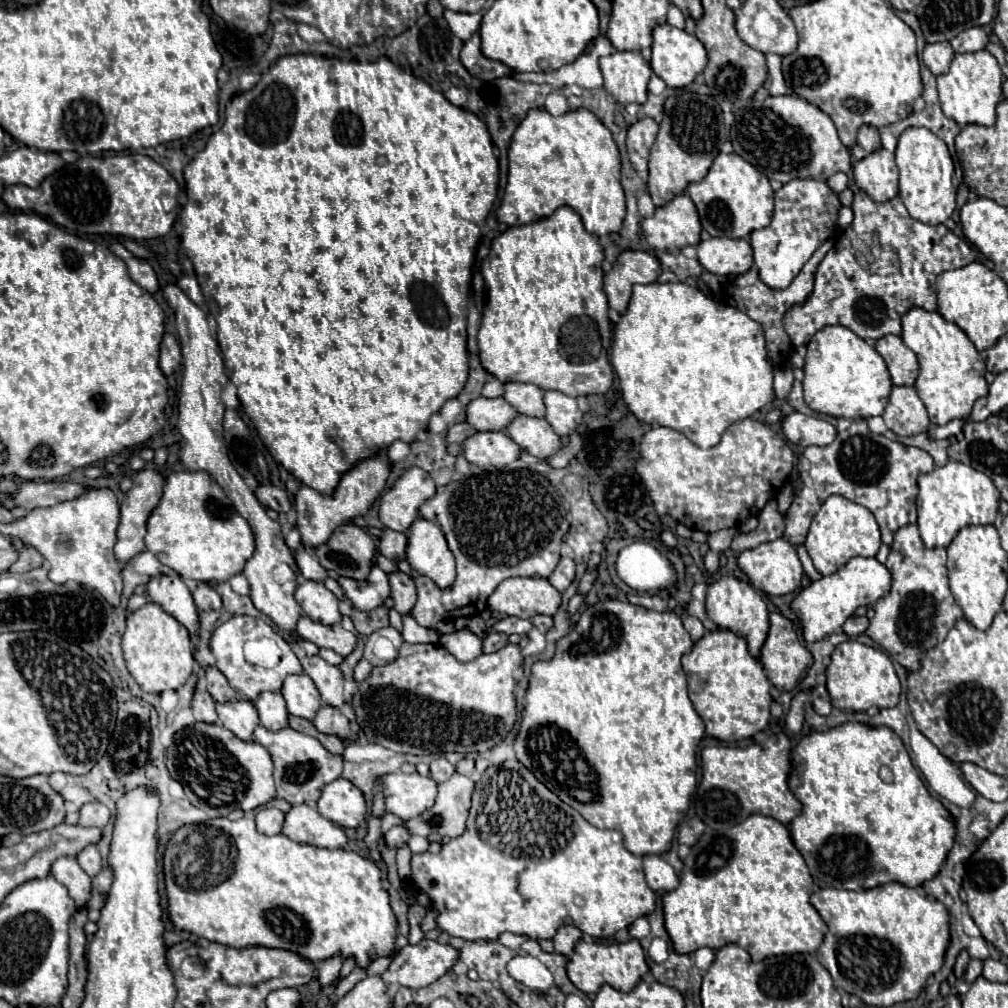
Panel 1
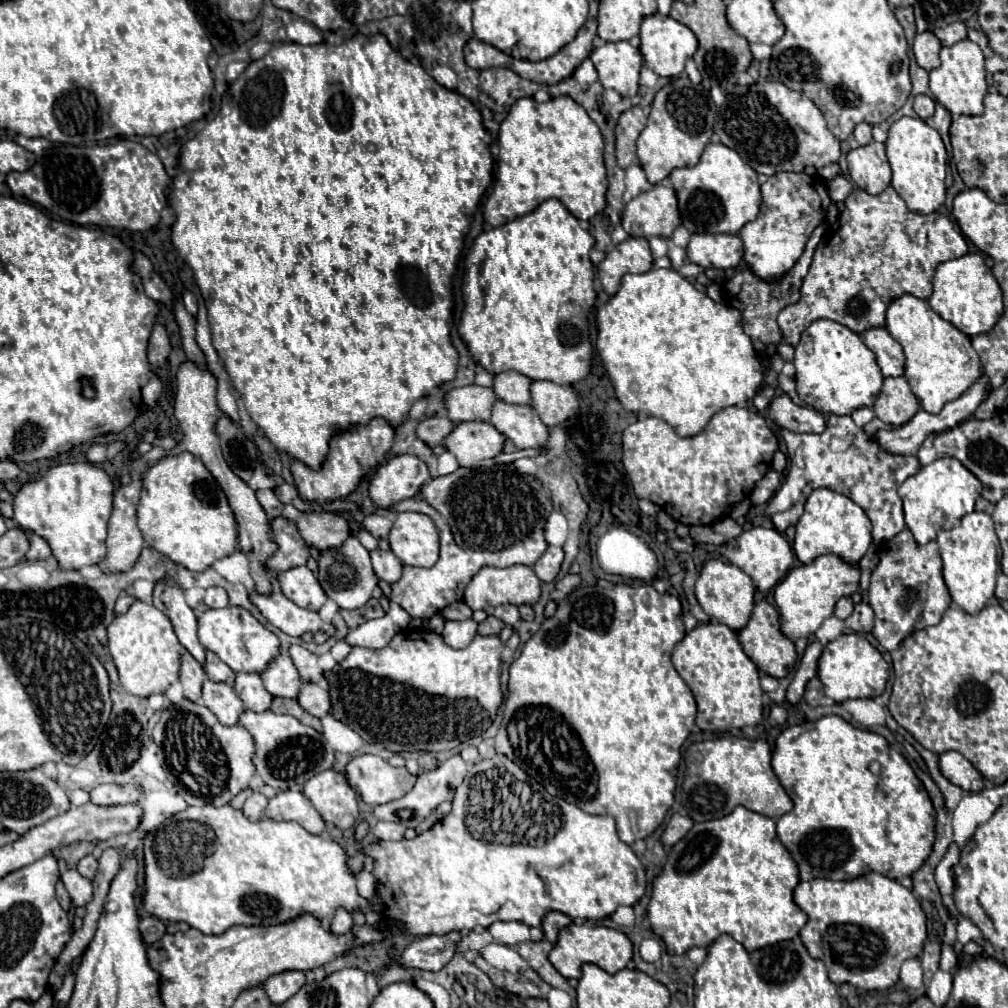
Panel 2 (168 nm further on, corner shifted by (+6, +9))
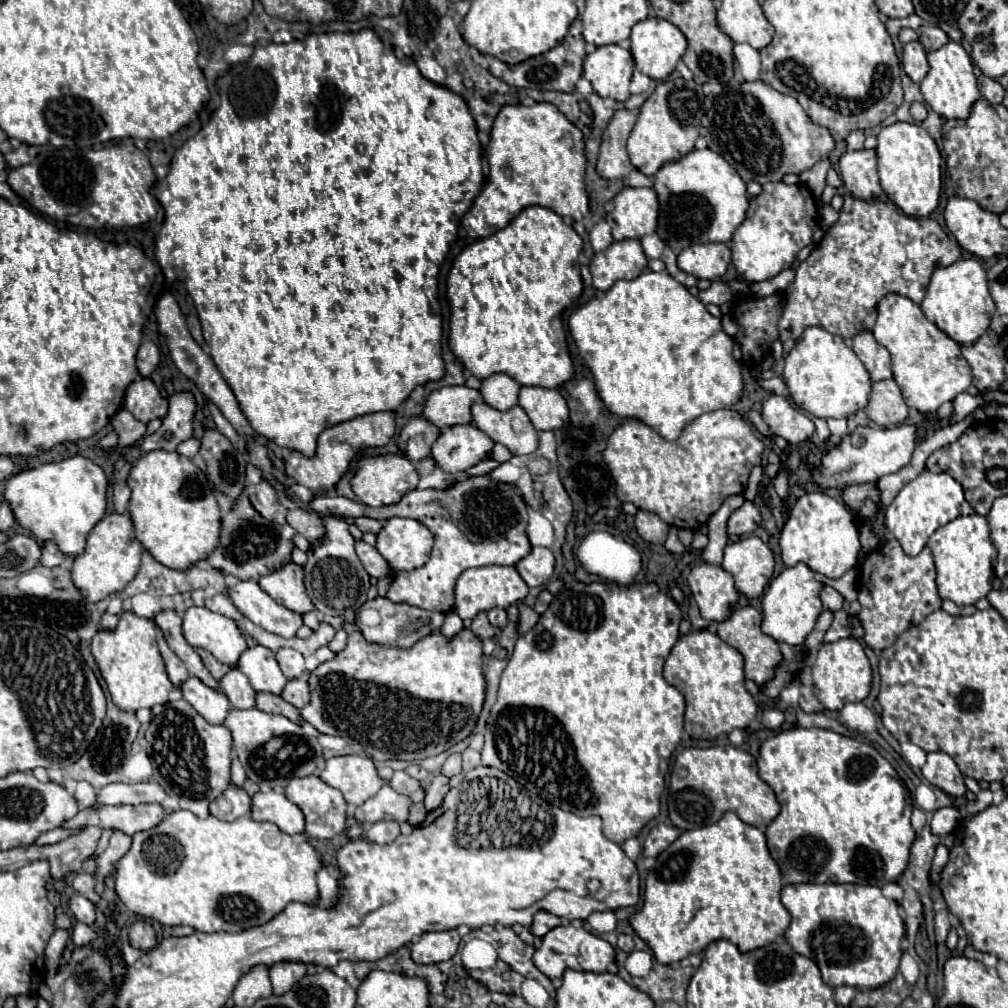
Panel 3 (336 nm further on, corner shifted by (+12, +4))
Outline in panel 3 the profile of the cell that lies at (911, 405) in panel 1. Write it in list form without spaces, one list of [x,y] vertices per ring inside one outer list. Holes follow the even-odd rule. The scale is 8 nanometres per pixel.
[[[894,380],[874,382],[870,402],[864,410],[872,422],[886,428],[902,424],[908,418],[908,406],[904,402],[902,390]]]

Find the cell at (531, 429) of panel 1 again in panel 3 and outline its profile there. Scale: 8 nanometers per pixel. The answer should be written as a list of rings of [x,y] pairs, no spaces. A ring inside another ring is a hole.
[[[476,404],[472,406],[472,418],[484,434],[488,434],[494,442],[504,444],[514,456],[532,454],[538,450],[538,432],[520,406],[500,412],[488,404]]]

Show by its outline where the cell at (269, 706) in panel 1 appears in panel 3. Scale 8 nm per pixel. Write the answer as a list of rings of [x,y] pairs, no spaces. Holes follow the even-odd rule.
[[[232,668],[232,670],[220,680],[220,686],[222,686],[224,694],[228,696],[228,700],[232,702],[234,708],[246,710],[246,708],[254,708],[254,706],[256,706],[256,692],[254,692],[254,688],[250,686],[248,678],[246,678],[238,668]]]

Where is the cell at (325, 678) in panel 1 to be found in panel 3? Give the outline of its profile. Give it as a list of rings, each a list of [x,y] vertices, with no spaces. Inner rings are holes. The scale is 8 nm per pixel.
[[[280,648],[276,652],[276,660],[286,678],[304,678],[308,672],[304,666],[304,656],[292,648]]]

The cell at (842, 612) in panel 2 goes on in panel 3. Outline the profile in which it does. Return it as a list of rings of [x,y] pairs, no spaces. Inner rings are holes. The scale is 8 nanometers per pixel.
[[[824,586],[820,592],[820,598],[822,598],[824,608],[830,612],[838,612],[844,608],[844,598],[832,586]]]

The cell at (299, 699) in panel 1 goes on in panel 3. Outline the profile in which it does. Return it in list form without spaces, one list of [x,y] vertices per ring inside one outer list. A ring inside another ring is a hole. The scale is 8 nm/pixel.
[[[250,646],[238,660],[238,670],[242,670],[256,692],[282,694],[288,678],[282,674],[276,656],[264,646]]]

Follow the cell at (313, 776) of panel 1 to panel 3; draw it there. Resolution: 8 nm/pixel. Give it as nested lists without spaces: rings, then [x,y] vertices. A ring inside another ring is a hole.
[[[258,708],[230,710],[224,722],[234,738],[234,750],[246,776],[260,786],[260,790],[282,792],[290,778],[304,778],[316,772],[322,760],[322,746],[316,738],[302,734],[302,728],[292,720],[276,714],[266,714]]]

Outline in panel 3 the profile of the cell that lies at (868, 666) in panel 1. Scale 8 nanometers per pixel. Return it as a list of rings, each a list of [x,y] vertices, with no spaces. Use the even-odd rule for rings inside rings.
[[[848,636],[838,642],[824,642],[812,662],[812,678],[816,686],[816,696],[824,704],[826,710],[840,710],[844,702],[858,702],[864,700],[872,686],[872,668],[864,648],[858,644],[856,638]]]

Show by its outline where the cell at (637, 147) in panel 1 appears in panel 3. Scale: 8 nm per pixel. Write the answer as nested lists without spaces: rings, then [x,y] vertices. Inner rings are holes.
[[[622,108],[610,120],[606,132],[602,134],[602,146],[598,156],[598,174],[606,180],[622,180],[626,178],[634,166],[628,160],[626,140],[636,124],[636,116]]]

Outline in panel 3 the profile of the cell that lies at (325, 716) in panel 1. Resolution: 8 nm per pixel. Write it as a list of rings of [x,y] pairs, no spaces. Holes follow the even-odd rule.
[[[294,678],[290,680],[284,690],[282,690],[282,698],[290,704],[294,704],[298,710],[302,710],[306,706],[306,702],[310,702],[310,688],[308,688],[308,680],[306,678]]]

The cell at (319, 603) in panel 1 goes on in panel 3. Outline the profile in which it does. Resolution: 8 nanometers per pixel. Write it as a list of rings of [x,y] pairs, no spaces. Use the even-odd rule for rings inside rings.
[[[290,562],[282,566],[280,570],[266,574],[258,580],[260,588],[268,592],[278,604],[290,608],[292,612],[306,614],[314,610],[314,604],[310,602],[306,588],[304,588],[304,570]]]

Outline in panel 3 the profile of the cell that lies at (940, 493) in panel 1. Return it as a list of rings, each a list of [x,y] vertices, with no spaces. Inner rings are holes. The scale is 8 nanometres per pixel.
[[[924,470],[918,478],[908,482],[894,502],[886,508],[886,528],[896,536],[902,550],[910,556],[916,556],[928,542],[928,538],[938,530],[938,526],[948,524],[960,516],[960,504],[964,502],[964,492],[960,482],[950,478],[950,474],[934,474]]]

